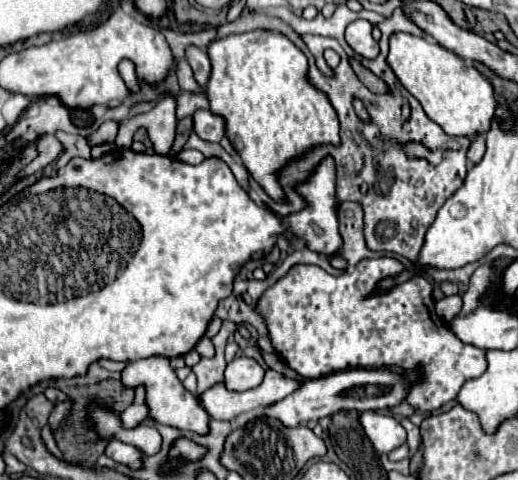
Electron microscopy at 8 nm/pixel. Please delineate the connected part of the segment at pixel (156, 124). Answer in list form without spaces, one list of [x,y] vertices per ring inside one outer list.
[[[164,97],[152,111],[134,117],[132,121],[120,123],[120,133],[116,137],[116,145],[118,147],[130,147],[130,133],[134,133],[138,127],[144,127],[148,131],[150,141],[154,143],[154,151],[158,155],[166,155],[170,151],[170,129],[176,127],[176,99],[174,97]]]

